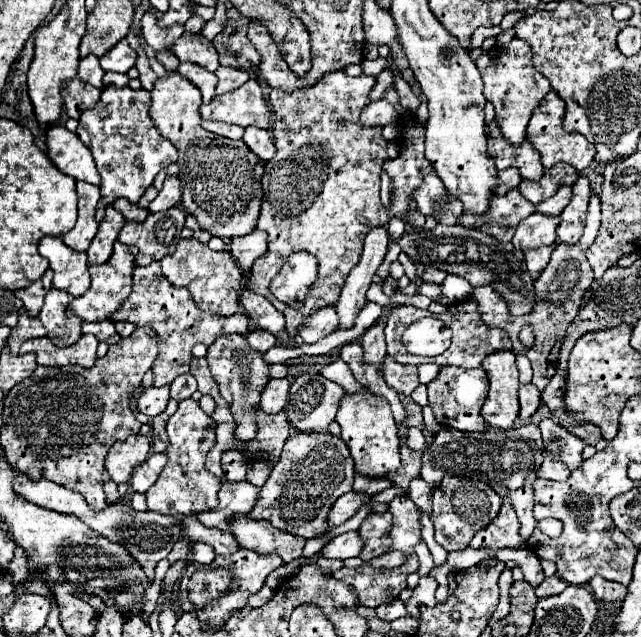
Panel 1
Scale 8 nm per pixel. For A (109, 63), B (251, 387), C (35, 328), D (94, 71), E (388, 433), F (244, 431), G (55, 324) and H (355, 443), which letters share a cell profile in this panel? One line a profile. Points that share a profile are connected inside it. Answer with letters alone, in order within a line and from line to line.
A
B F
C
D
E H
G

